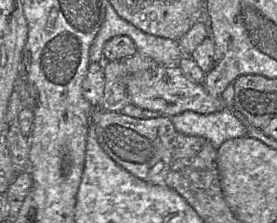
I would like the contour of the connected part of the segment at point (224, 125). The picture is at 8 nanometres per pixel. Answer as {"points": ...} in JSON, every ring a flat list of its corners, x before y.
{"points":[[227,107,211,114,199,114,188,110,170,119,178,132,203,137,216,148,226,140,246,136,249,131,232,109]]}

